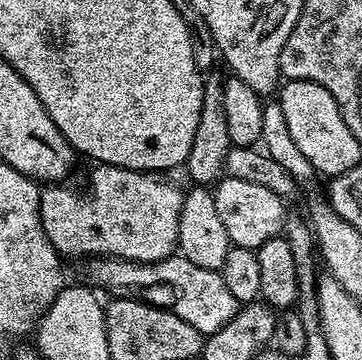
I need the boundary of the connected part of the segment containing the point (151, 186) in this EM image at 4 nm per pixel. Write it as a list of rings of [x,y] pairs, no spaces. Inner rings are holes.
[[[97,164],[93,169],[96,170],[89,175],[85,189],[71,189],[68,183],[52,183],[40,190],[42,230],[61,258],[120,257],[124,261],[161,261],[173,256],[178,249],[178,223],[184,202],[182,189],[163,181],[160,178],[163,176],[152,171],[102,164]]]

